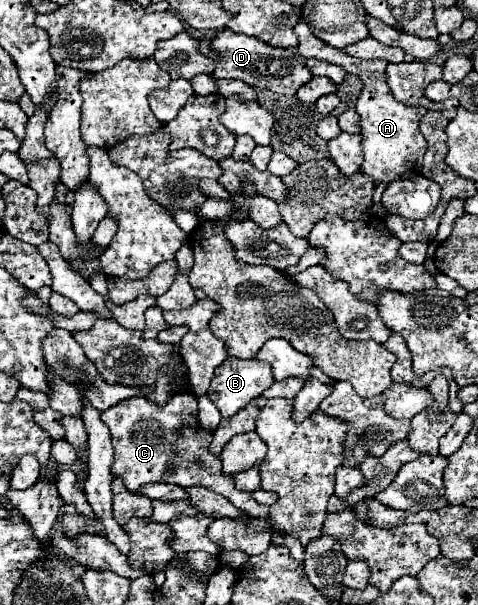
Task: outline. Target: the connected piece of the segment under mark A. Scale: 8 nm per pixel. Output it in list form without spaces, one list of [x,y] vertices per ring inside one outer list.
[[[302,21],[296,25],[296,35],[298,35],[298,53],[306,59],[316,57],[326,63],[340,65],[346,73],[354,73],[364,81],[364,89],[358,96],[356,111],[360,115],[360,135],[362,135],[362,151],[364,151],[364,163],[362,169],[376,181],[396,181],[396,179],[408,179],[420,175],[420,165],[422,157],[426,153],[426,139],[418,129],[418,123],[422,115],[426,113],[424,107],[414,107],[406,105],[394,99],[388,83],[386,83],[386,61],[374,59],[374,61],[364,61],[356,57],[346,57],[340,49],[334,49],[330,45],[324,45],[310,27]]]

